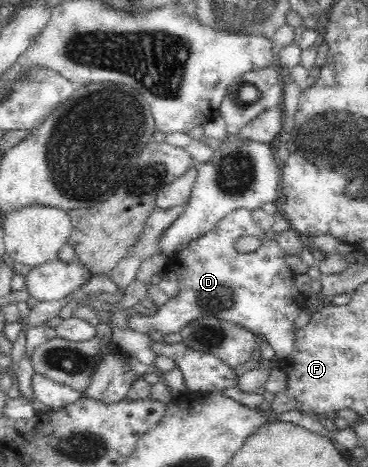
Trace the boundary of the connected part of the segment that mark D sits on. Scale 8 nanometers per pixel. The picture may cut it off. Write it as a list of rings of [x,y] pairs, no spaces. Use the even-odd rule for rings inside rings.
[[[245,208],[231,211],[211,231],[173,254],[177,257],[181,293],[158,306],[155,315],[128,315],[128,327],[147,335],[157,330],[165,336],[179,332],[195,319],[216,317],[244,327],[256,336],[262,335],[279,359],[289,357],[295,343],[295,320],[304,307],[303,294],[295,286],[295,274],[285,262],[287,254],[279,243],[265,238],[266,231],[257,225],[251,211]],[[245,236],[259,238],[263,243],[253,253],[237,252],[234,243]]]

